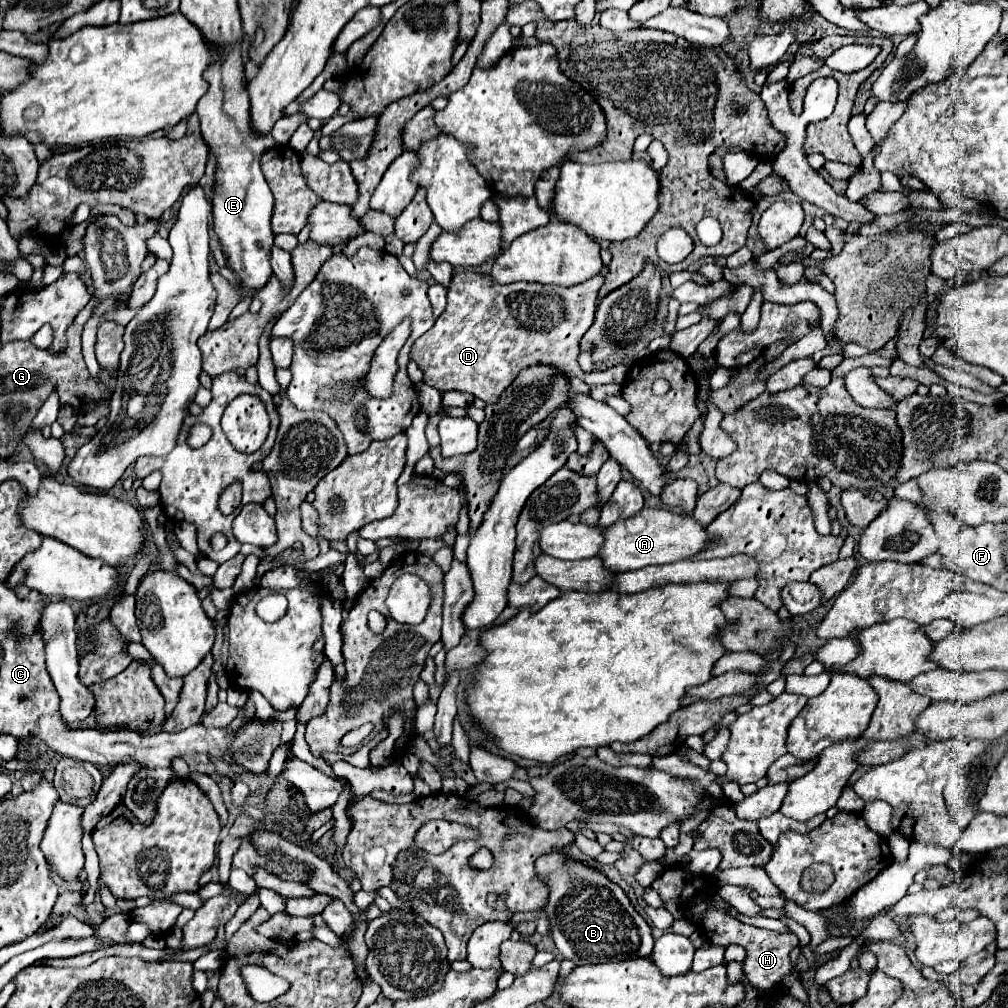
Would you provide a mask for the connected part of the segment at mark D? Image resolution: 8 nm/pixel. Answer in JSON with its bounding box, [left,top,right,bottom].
[411,271,629,403]

